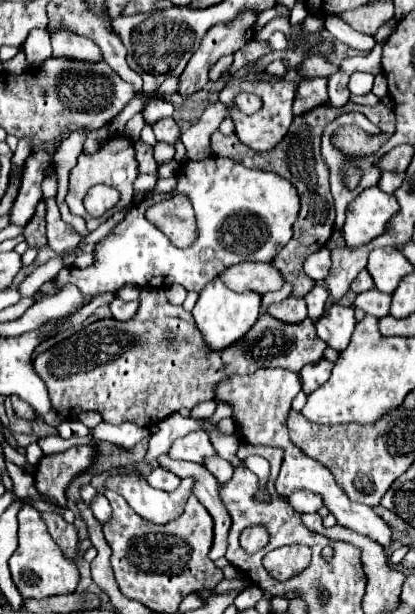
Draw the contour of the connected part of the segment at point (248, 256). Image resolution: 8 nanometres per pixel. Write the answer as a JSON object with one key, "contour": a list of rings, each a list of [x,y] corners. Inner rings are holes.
{"contour":[[[213,156],[205,162],[189,160],[179,170],[177,192],[181,192],[189,198],[189,202],[193,204],[195,216],[199,218],[199,236],[195,238],[195,242],[189,248],[185,248],[185,250],[175,248],[169,242],[169,238],[165,238],[165,234],[145,218],[147,208],[163,200],[163,196],[155,196],[153,200],[143,200],[143,202],[135,204],[129,210],[129,214],[125,216],[125,220],[121,224],[117,224],[117,228],[105,240],[101,240],[97,244],[97,248],[95,248],[97,260],[93,266],[83,268],[83,270],[81,268],[63,268],[53,278],[57,292],[61,292],[67,284],[75,284],[79,288],[79,292],[83,294],[85,302],[93,300],[95,296],[99,296],[103,292],[115,292],[125,284],[133,284],[133,286],[141,286],[141,288],[165,288],[169,284],[181,284],[187,290],[201,292],[227,266],[233,266],[239,262],[271,262],[279,254],[279,250],[289,242],[289,238],[293,236],[291,228],[293,228],[293,222],[297,220],[299,196],[297,196],[297,190],[291,186],[291,182],[287,182],[279,174],[251,170],[251,168],[237,164],[231,158],[221,158],[221,156]]]}

